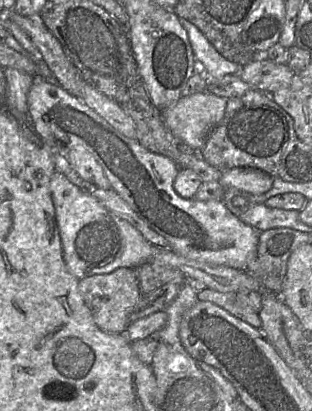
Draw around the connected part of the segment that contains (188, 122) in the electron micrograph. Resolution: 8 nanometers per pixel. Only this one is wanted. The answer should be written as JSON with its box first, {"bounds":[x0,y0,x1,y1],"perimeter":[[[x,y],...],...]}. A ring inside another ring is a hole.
{"bounds":[162,91,227,151],"perimeter":[[[203,91],[181,96],[162,115],[175,136],[201,151],[210,131],[224,118],[227,101],[225,97]]]}

